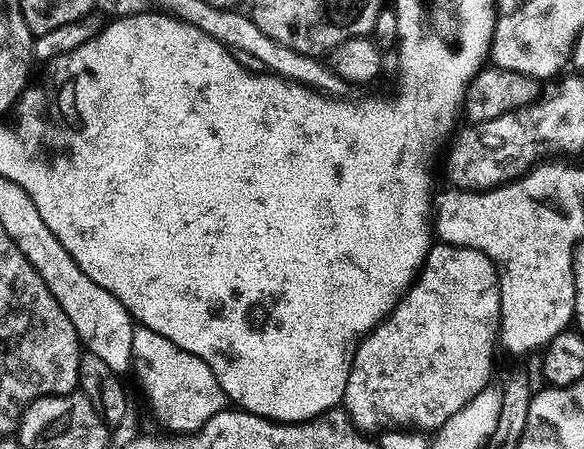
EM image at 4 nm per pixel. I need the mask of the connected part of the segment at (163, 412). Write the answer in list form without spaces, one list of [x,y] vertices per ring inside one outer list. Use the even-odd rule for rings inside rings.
[[[138,325],[132,337],[132,375],[142,386],[142,395],[150,406],[150,411],[166,426],[170,433],[189,433],[200,430],[216,413],[227,410],[228,400],[216,373],[196,353],[172,345],[168,337],[152,333],[152,329]]]

